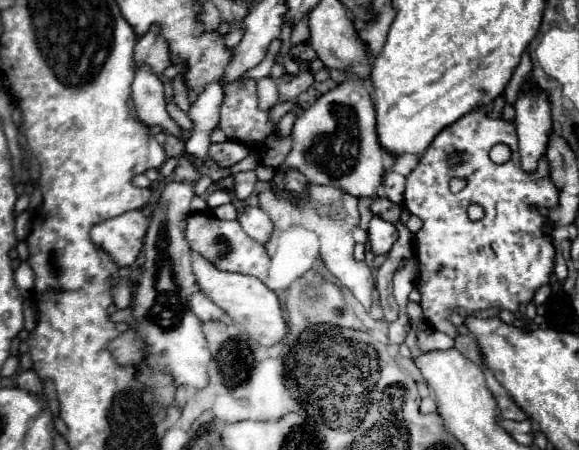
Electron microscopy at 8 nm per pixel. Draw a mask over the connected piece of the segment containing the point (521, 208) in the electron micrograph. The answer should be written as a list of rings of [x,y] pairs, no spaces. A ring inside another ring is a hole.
[[[475,109],[461,117],[457,123],[443,129],[421,155],[417,167],[407,175],[405,189],[407,209],[423,221],[423,227],[415,233],[415,253],[419,257],[419,291],[427,323],[433,329],[455,337],[457,329],[449,321],[451,307],[461,307],[467,311],[481,311],[491,307],[517,311],[519,303],[529,303],[535,291],[541,285],[549,283],[555,257],[551,239],[543,235],[543,225],[549,223],[549,219],[539,215],[539,207],[553,207],[557,205],[557,199],[557,187],[549,179],[549,165],[545,157],[541,159],[541,165],[533,175],[521,169],[517,153],[517,133],[511,121],[491,119],[483,109]],[[497,143],[509,145],[513,153],[511,159],[503,165],[495,165],[489,159],[489,149]],[[453,177],[465,177],[467,187],[459,193],[451,193],[449,181]],[[471,203],[479,203],[485,209],[485,217],[481,221],[473,223],[467,217],[467,207]]]

